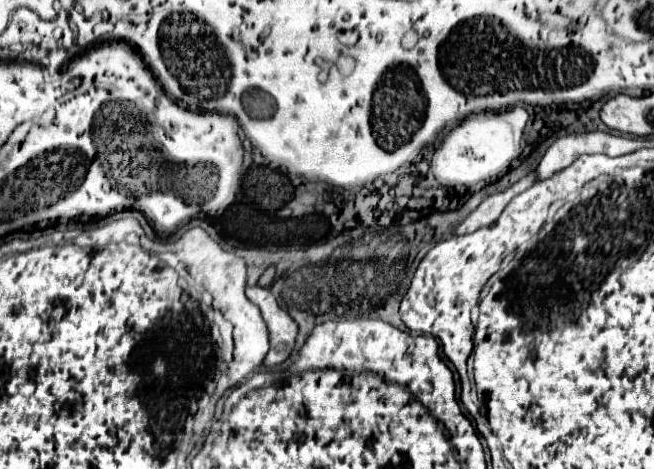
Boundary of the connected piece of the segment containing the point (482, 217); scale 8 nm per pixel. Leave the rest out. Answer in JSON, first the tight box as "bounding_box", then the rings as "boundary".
{"bounding_box":[455,173,535,235],"boundary":[[[529,173],[527,177],[523,177],[521,181],[517,181],[513,187],[501,191],[501,193],[495,193],[491,197],[487,197],[463,223],[457,225],[455,233],[457,235],[465,235],[465,233],[473,233],[481,227],[487,227],[491,223],[495,223],[495,219],[501,215],[501,211],[505,209],[505,205],[519,193],[523,193],[525,189],[529,189],[531,185],[535,183],[535,173]]]}

